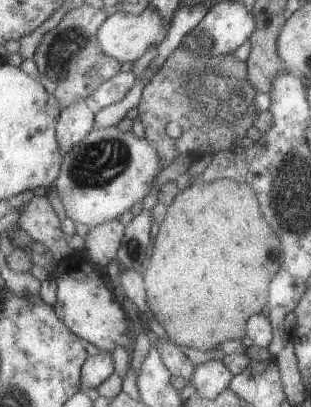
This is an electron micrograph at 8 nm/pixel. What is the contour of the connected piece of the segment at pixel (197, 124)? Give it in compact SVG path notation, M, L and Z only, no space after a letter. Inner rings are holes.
M181 41L151 75L136 105L144 127L144 138L156 147L162 169L172 163L179 153L187 153L192 160L200 153L215 153L233 147L235 139L245 136L246 129L256 118L257 112L253 107L255 93L246 78L246 62L238 63L232 54L215 58L195 57ZM209 95L215 97L213 103L209 103ZM167 123L180 126L180 137L173 139L167 136Z

